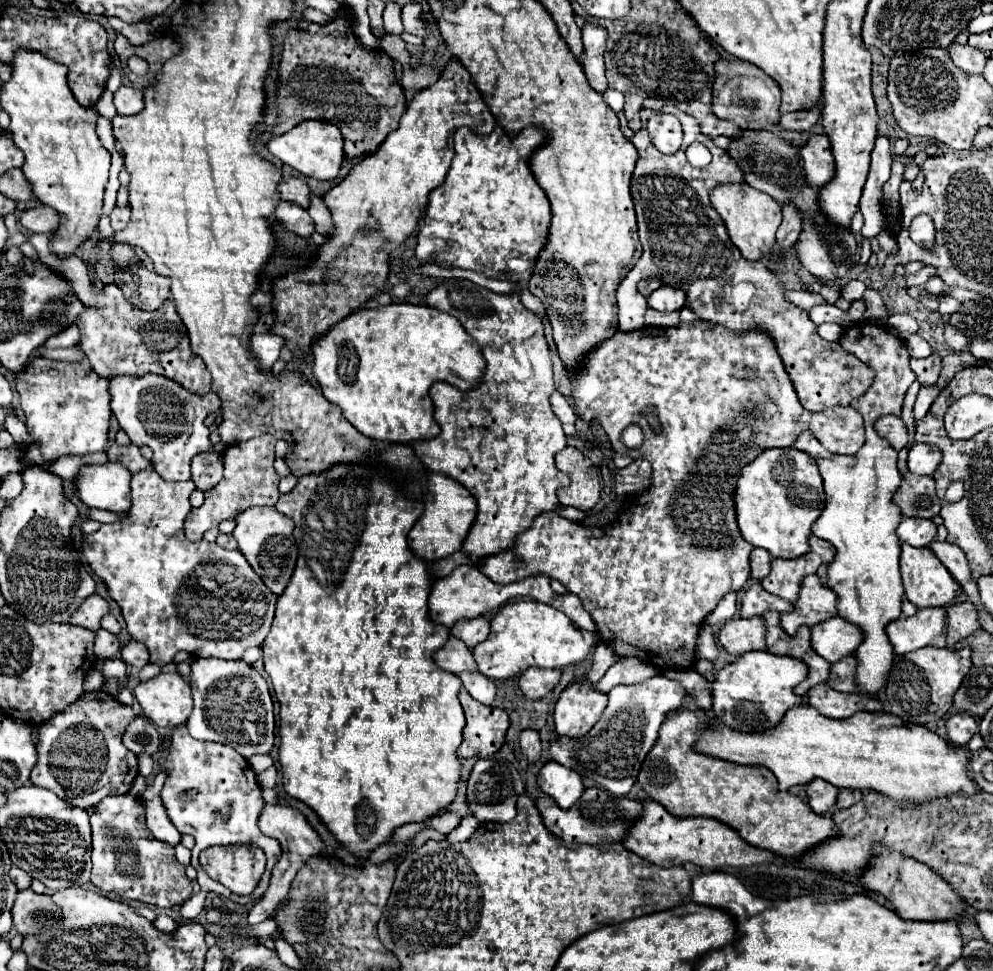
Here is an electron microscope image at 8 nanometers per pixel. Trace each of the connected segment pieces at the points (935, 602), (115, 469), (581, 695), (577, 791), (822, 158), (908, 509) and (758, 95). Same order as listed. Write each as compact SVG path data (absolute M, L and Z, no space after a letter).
M902 543L902 555L900 555L900 571L902 571L902 581L906 589L906 599L910 599L916 607L944 607L948 605L954 597L962 593L958 583L952 579L948 569L934 557L934 553L928 547L912 547Z
M106 461L82 465L74 477L74 495L88 507L126 513L130 509L130 471Z
M582 677L576 679L562 691L560 699L554 705L552 721L556 735L570 739L584 737L600 719L606 703L608 697L604 693L596 693Z
M548 761L538 773L540 789L550 795L562 809L572 807L584 793L584 785L578 773L566 769L556 761Z
M812 135L810 141L800 149L806 179L812 187L824 187L830 183L830 175L836 173L830 141L826 135Z
M906 473L902 477L902 485L894 493L892 501L900 507L904 517L920 517L920 519L936 517L942 507L934 489L934 479L914 473Z
M718 59L716 79L712 87L712 111L718 119L728 119L742 129L764 129L770 127L772 119L778 121L780 107L780 87L772 77L752 63L738 59Z

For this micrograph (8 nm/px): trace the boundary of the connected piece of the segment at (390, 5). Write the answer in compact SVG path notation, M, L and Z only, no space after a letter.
M394 1L386 3L386 9L384 9L384 27L386 27L386 33L392 33L392 35L402 35L404 33L402 19L400 19L400 7Z

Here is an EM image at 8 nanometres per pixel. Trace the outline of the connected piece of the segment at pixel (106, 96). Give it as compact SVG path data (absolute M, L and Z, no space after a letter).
M106 89L106 91L102 93L102 97L96 101L94 111L96 111L98 115L102 115L102 117L108 117L108 119L114 119L114 117L116 117L116 109L114 109L114 105L112 105L112 93L110 93L108 89Z

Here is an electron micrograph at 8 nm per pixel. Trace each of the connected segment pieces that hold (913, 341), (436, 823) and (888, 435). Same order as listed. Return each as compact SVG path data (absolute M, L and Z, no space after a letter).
M918 333L908 335L906 345L908 345L908 351L910 351L912 357L928 357L928 355L932 355L932 347Z
M446 811L444 815L432 819L432 829L438 829L442 833L450 833L452 829L456 829L460 825L460 821L462 821L462 815L452 813L452 811Z
M884 415L884 417L880 417L880 419L874 423L874 429L876 429L876 433L878 433L880 437L888 439L888 443L890 443L896 451L900 451L900 449L906 445L906 441L908 441L906 425L904 425L902 419L896 417L896 415Z

